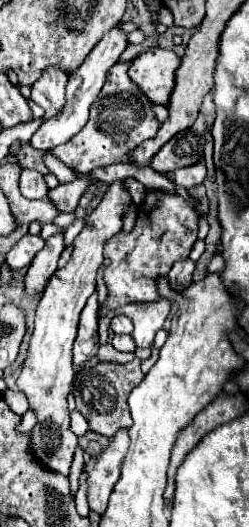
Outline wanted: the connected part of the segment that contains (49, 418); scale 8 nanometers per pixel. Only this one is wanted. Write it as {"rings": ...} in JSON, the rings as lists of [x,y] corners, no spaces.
{"rings":[[[114,181],[108,187],[100,205],[90,215],[86,215],[86,227],[74,239],[74,251],[70,261],[64,265],[64,269],[56,269],[48,279],[46,291],[36,309],[34,333],[30,339],[28,355],[16,381],[18,389],[26,395],[28,405],[38,421],[30,431],[30,449],[42,467],[62,475],[68,475],[74,449],[78,445],[76,435],[70,431],[68,415],[68,395],[74,379],[72,343],[76,337],[78,317],[86,305],[86,299],[96,291],[96,271],[104,261],[102,257],[104,241],[114,237],[114,233],[122,229],[122,215],[128,209],[128,205],[130,195],[126,193],[122,181]]]}

